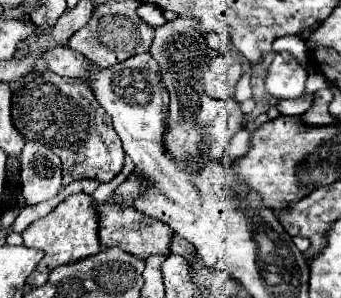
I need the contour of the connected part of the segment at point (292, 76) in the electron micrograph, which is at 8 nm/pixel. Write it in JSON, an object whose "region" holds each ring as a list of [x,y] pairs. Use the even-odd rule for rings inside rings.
{"region":[[[280,52],[274,56],[264,86],[266,92],[276,98],[300,98],[304,94],[304,84],[306,84],[306,68],[298,64],[288,52]]]}

